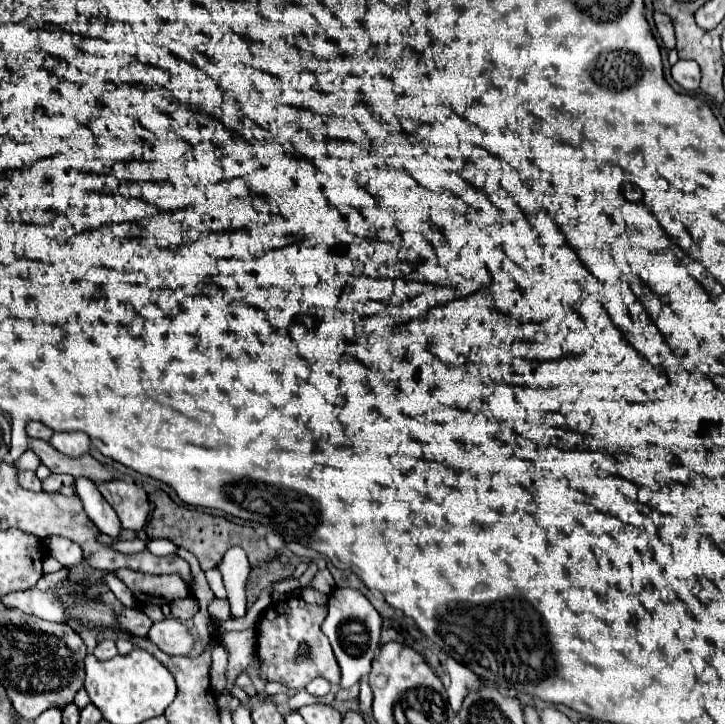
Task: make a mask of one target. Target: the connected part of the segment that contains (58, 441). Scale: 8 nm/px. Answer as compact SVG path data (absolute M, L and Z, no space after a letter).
M70 431L70 433L54 433L50 439L50 445L58 449L60 453L68 457L80 457L88 453L90 449L90 437L80 431Z

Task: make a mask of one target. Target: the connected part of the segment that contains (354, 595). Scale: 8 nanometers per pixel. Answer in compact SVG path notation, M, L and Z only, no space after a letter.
M334 589L328 595L328 615L320 625L324 635L330 639L336 661L342 671L340 689L348 689L358 683L364 675L370 673L370 663L374 659L376 649L380 649L380 629L382 619L372 603L356 589Z

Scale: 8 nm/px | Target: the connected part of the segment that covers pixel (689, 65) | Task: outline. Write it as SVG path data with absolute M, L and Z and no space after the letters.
M678 61L672 67L672 79L680 87L684 87L688 91L698 89L698 85L700 85L700 69L698 69L696 61Z

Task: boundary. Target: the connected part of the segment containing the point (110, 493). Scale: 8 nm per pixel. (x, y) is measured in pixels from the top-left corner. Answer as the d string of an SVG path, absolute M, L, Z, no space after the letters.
M112 479L108 483L102 481L96 483L96 487L102 493L102 497L112 505L112 509L118 513L118 519L122 521L124 529L138 531L146 525L150 503L142 487L124 479Z

